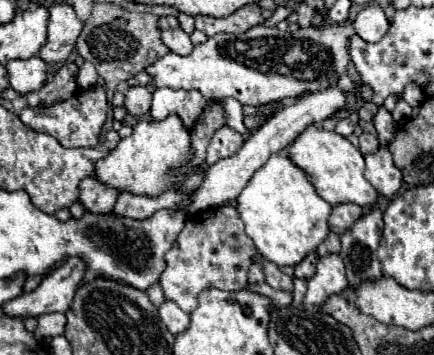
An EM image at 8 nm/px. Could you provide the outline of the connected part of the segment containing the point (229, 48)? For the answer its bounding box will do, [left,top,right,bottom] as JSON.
[146,24,352,104]

